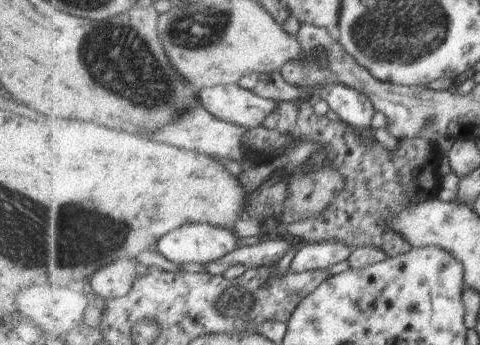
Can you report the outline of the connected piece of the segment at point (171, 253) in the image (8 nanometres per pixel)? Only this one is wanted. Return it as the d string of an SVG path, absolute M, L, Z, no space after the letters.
M188 224L172 230L156 244L157 251L172 263L205 264L218 261L236 250L238 236L231 228L212 224Z

